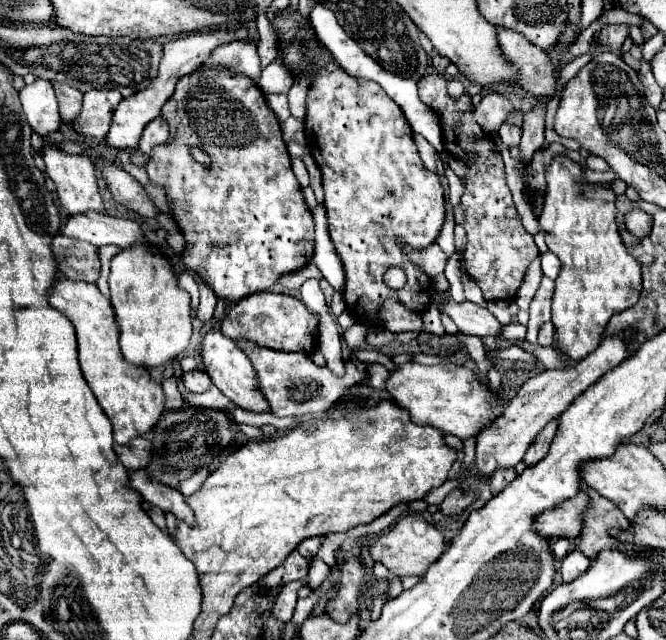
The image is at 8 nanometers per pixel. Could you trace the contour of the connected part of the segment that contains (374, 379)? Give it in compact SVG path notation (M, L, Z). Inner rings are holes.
M370 364L370 380L368 380L368 386L382 390L386 386L388 374L390 372L382 364Z

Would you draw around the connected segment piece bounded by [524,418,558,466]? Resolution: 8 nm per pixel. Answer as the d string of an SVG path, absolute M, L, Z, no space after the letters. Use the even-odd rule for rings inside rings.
M556 418L556 420L550 420L550 422L540 430L538 438L530 444L530 448L528 448L526 456L524 456L524 464L526 464L526 466L534 466L534 464L538 464L542 458L546 458L548 448L550 448L550 444L552 444L552 440L554 440L556 428L558 428L558 418Z

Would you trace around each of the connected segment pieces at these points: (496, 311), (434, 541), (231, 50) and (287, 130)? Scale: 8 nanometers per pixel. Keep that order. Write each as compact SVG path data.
M487 301L487 309L496 317L502 324L509 324L513 314L518 313L518 306L513 301Z
M406 514L404 518L400 518L400 522L392 530L382 534L378 542L368 548L374 560L382 562L392 574L400 578L402 576L424 576L428 566L434 564L434 560L438 560L444 550L446 550L444 534L438 528L434 528L434 524L428 522L422 514Z
M232 42L226 46L220 46L220 50L214 50L210 58L204 62L204 66L230 66L236 74L246 74L254 82L258 82L261 75L260 58L256 52L254 42Z
M288 118L286 122L282 122L282 138L284 138L284 142L288 144L290 138L292 138L298 130L304 130L304 122L302 122L302 120L298 120L298 118Z

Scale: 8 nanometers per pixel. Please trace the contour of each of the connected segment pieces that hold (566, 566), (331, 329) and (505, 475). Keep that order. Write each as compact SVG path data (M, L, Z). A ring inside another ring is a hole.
M572 550L572 552L562 560L562 568L560 568L562 582L576 580L576 578L582 576L588 568L590 568L590 558L586 558L580 550Z
M330 314L320 316L320 324L318 324L318 348L320 352L326 356L328 368L334 370L336 374L342 374L344 370L344 360L342 360L342 344L340 344L340 332L338 332L338 324L334 322L334 318Z
M496 470L496 474L490 480L492 494L498 494L506 484L510 484L516 478L516 470Z

